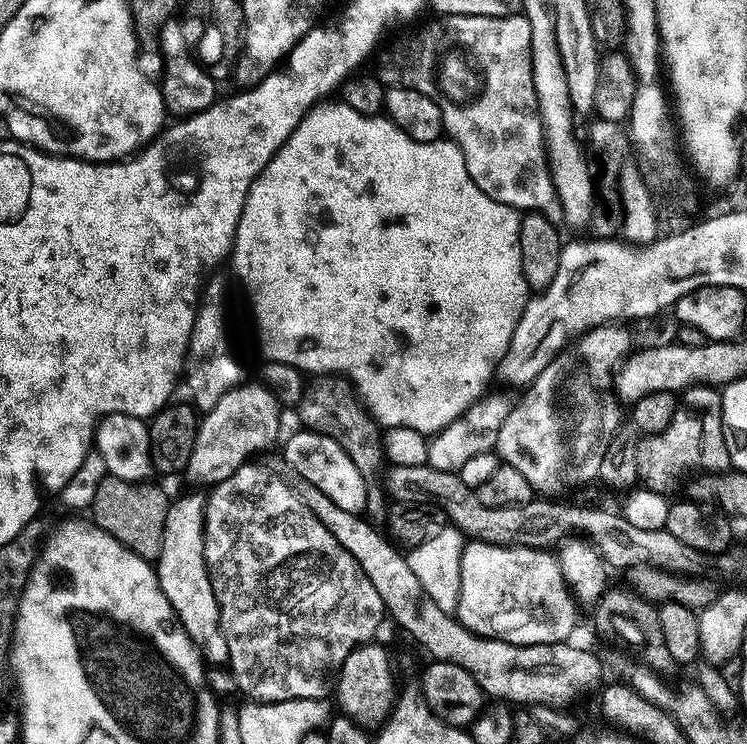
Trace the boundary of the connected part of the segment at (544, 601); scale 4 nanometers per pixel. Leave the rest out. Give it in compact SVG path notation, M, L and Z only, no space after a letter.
M475 539L465 543L460 593L454 615L472 632L511 644L562 644L576 628L576 608L577 601L568 589L559 559L551 551L528 548L526 544L498 545Z

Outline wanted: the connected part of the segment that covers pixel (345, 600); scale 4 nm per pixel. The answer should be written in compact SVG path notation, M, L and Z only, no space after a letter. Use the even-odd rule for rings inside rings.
M256 462L241 465L234 474L215 485L211 489L212 496L210 492L204 505L204 557L214 598L218 602L222 634L226 634L226 646L230 646L228 658L231 673L236 679L237 689L241 693L244 691L248 695L245 697L252 702L269 704L287 700L322 700L333 691L342 662L346 662L348 655L359 644L369 643L375 637L372 635L379 630L380 623L386 620L384 603L382 598L378 598L378 590L374 590L374 582L370 582L362 566L358 566L354 554L350 554L350 550L346 550L346 546L342 546L342 542L338 542L338 538L334 538L334 534L330 534L330 530L326 530L326 526L318 522L318 518L306 506L293 485L288 480L284 481L278 473L254 463Z

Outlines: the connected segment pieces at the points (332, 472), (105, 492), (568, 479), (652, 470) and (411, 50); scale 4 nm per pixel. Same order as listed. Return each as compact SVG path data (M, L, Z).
M299 431L284 444L284 460L297 472L295 475L322 490L330 501L342 506L342 510L363 513L368 507L370 485L358 470L358 466L354 466L350 454L346 454L346 450L342 450L342 446L338 446L338 442L334 442L334 438L326 434Z
M107 475L94 495L90 516L98 527L106 530L106 534L118 538L122 546L134 550L134 554L142 559L154 562L162 550L162 530L166 526L169 503L170 496L162 489L155 488L152 482L135 484Z
M620 322L603 324L597 328L592 328L589 332L585 332L582 336L577 336L575 340L569 343L567 348L562 349L556 357L549 362L546 370L542 370L542 374L538 374L538 378L533 384L529 384L524 396L513 407L512 412L506 418L506 422L502 422L502 428L498 432L498 438L495 446L495 453L499 456L503 463L514 466L514 470L519 470L525 475L526 480L530 482L533 493L536 494L554 494L550 492L560 492L567 484L588 484L593 479L599 477L602 470L602 458L606 458L606 450L612 445L612 438L620 431L622 421L620 421L620 404L616 401L616 396L612 393L612 371L619 369L624 364L625 360L633 351L632 336L627 332L625 325Z
M707 384L684 389L682 406L677 407L670 426L659 434L644 434L636 441L638 446L638 474L643 487L668 494L676 479L687 468L697 468L700 474L720 474L730 465L726 450L724 417L720 410L720 392Z
M458 14L457 16L440 16L435 19L430 21L429 24L422 25L401 48L393 50L392 61L381 72L378 72L379 79L388 86L404 85L413 88L430 98L434 98L434 102L438 102L438 110L442 110L442 122L447 139L453 140L462 150L462 154L466 158L466 170L470 170L470 178L474 178L474 182L478 182L478 190L482 190L482 194L490 194L490 198L515 208L521 213L541 212L551 224L559 225L563 221L564 214L560 200L556 196L556 187L552 181L552 170L548 164L548 150L544 141L544 123L540 120L540 106L534 90L530 22L522 14L503 16L502 18Z

